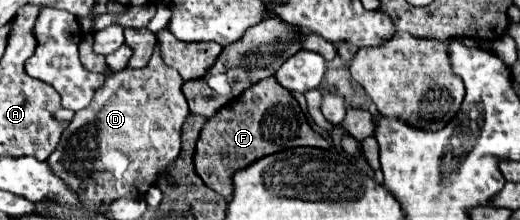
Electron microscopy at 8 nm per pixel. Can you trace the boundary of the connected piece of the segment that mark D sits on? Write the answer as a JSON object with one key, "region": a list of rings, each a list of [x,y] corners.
{"region":[[[155,44],[147,66],[125,68],[105,78],[93,102],[85,110],[75,112],[47,162],[57,176],[63,176],[65,184],[71,184],[87,200],[115,200],[115,196],[141,198],[179,156],[181,126],[189,116],[181,84],[179,72],[163,62],[159,44]]]}

